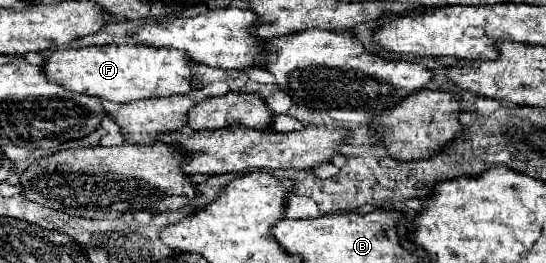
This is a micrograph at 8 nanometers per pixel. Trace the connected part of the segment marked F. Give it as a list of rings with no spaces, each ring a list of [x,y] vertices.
[[[107,44],[89,48],[69,48],[53,50],[45,56],[41,70],[45,78],[65,90],[87,94],[117,104],[143,100],[153,96],[173,96],[189,94],[191,88],[191,68],[189,58],[181,50],[173,48],[151,48],[151,46],[131,46],[131,44]]]

